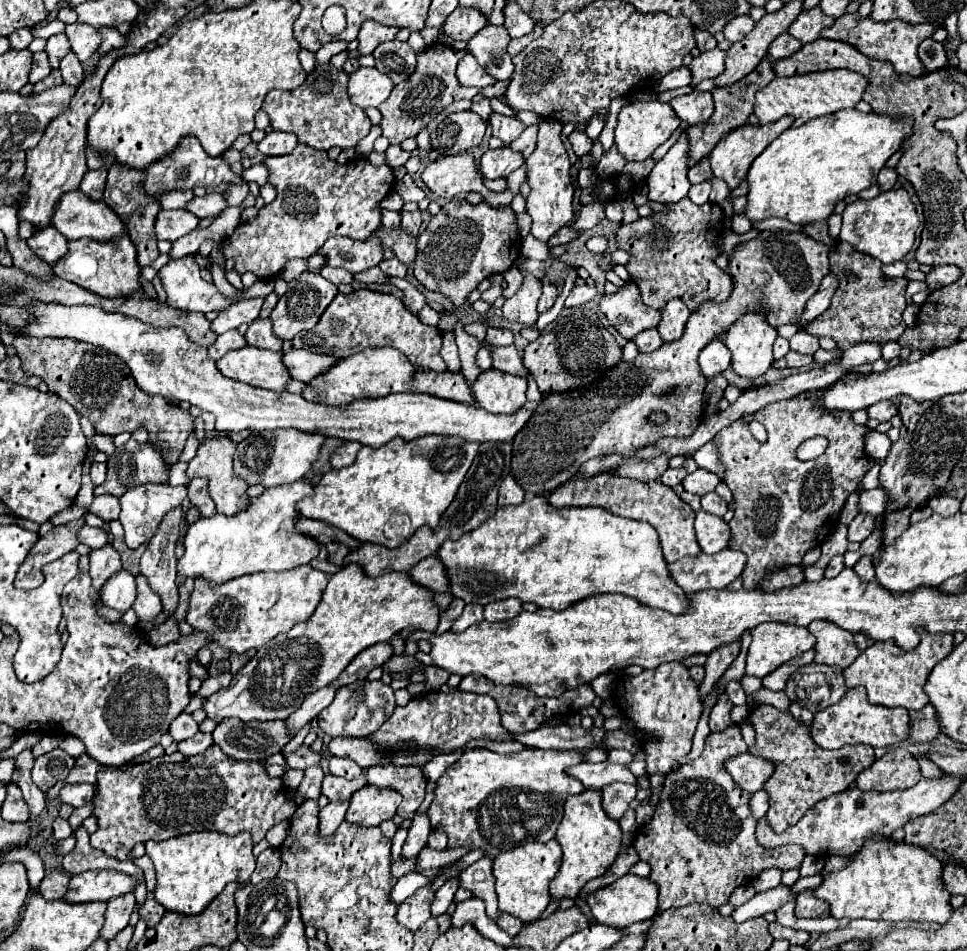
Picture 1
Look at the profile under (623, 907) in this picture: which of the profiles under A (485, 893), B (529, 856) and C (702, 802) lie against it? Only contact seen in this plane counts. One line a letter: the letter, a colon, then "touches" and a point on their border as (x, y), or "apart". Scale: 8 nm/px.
A: apart
B: apart
C: touches (658, 891)

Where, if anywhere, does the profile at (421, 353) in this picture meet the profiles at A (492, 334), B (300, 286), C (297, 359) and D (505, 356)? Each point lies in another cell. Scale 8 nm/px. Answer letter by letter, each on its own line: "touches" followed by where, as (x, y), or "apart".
A: apart
B: touches (318, 319)
C: touches (315, 352)
D: apart

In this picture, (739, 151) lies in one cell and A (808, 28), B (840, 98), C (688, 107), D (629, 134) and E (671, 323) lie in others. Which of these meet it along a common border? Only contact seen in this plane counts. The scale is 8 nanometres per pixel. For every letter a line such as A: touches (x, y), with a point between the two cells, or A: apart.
A: apart
B: touches (778, 119)
C: apart
D: apart
E: apart

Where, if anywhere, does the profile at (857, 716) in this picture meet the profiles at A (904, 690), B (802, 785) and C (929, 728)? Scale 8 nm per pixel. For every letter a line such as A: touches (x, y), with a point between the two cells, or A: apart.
A: touches (876, 704)
B: touches (837, 748)
C: touches (909, 723)

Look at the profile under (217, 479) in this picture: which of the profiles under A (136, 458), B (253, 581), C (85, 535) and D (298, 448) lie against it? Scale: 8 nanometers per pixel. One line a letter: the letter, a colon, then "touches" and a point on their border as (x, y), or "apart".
A: apart
B: apart
C: apart
D: touches (233, 468)

